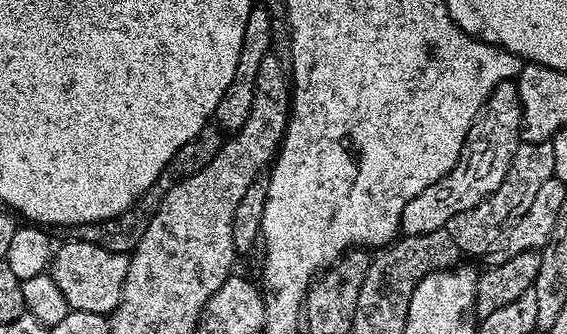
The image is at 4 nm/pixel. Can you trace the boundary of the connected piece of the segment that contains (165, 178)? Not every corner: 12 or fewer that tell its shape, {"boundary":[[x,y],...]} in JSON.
{"boundary":[[198,130],[128,211],[75,225],[71,239],[132,253],[166,193],[218,154],[225,133]]}

